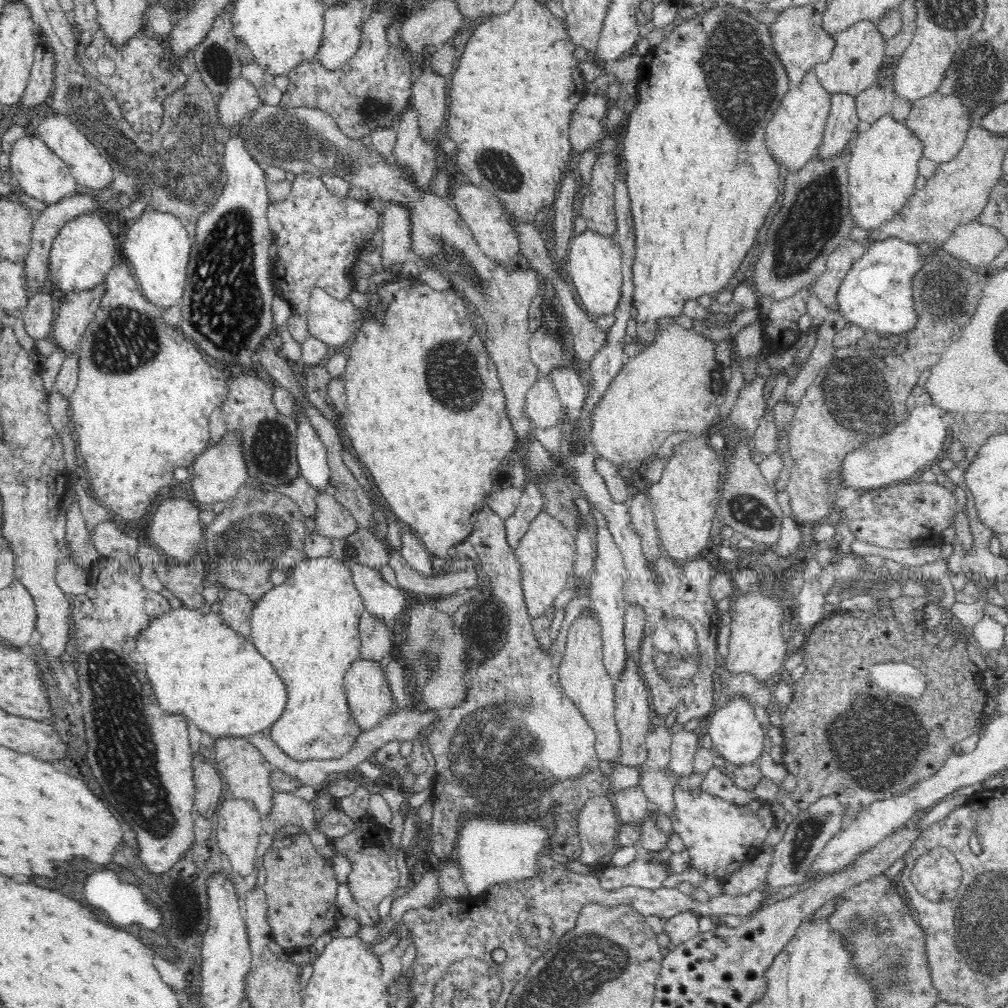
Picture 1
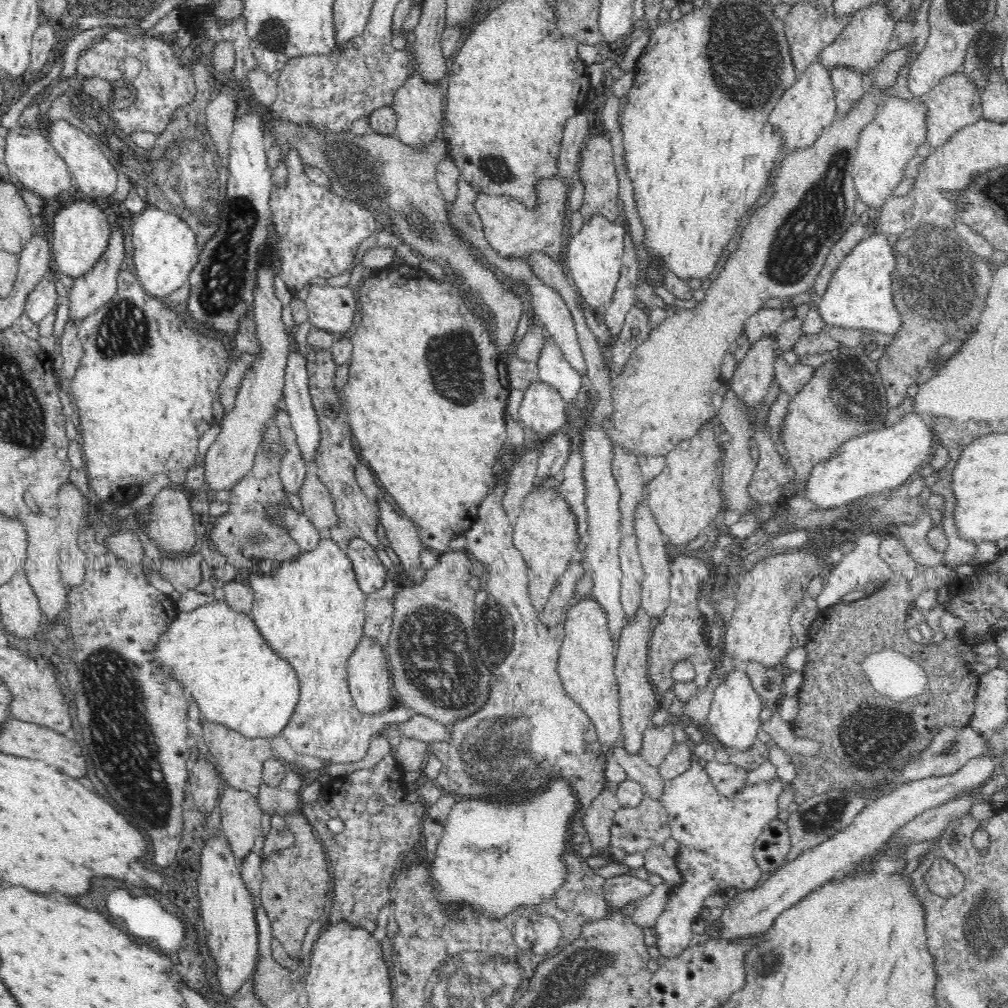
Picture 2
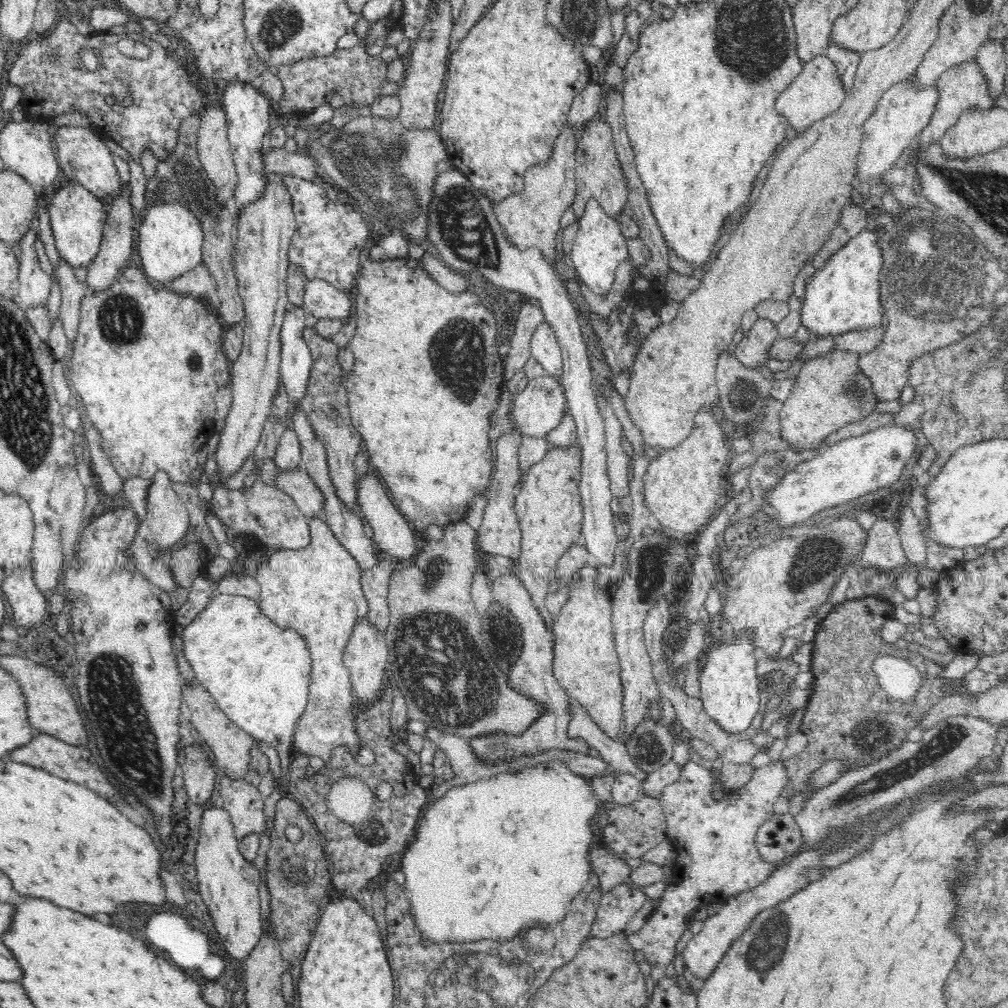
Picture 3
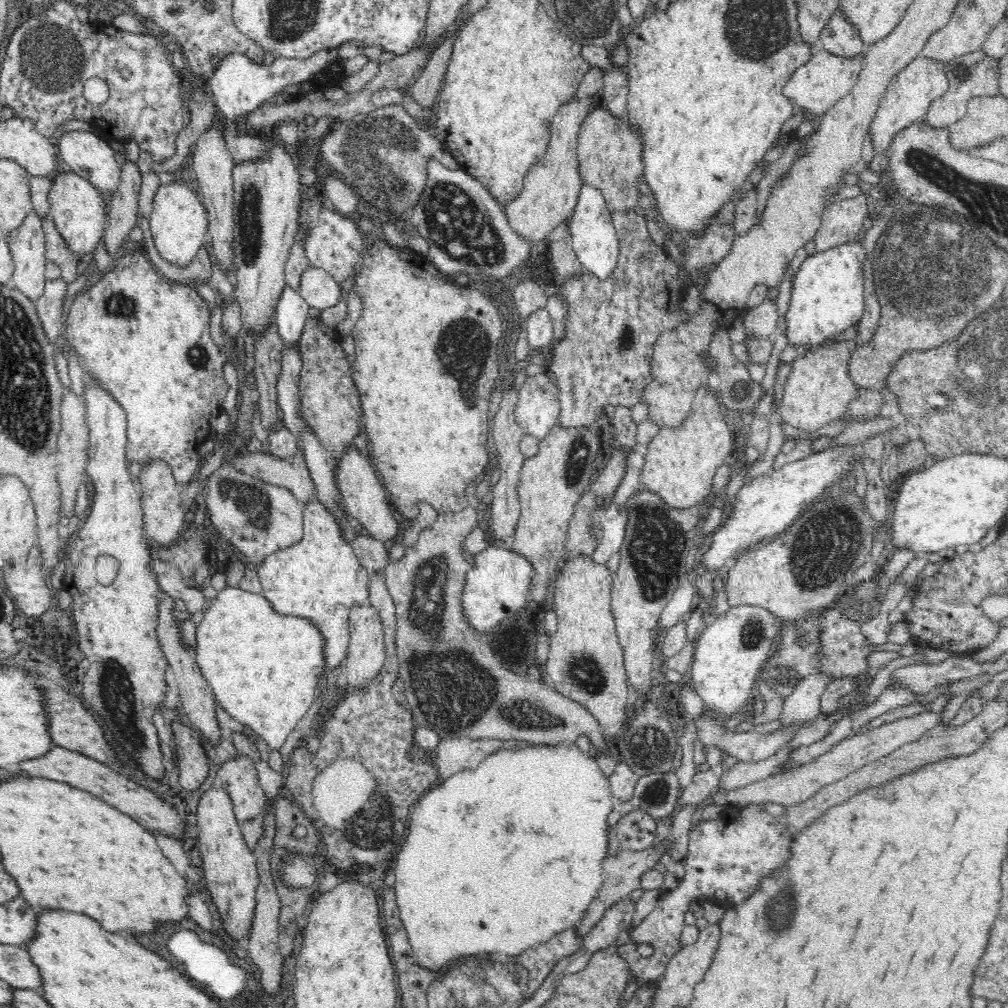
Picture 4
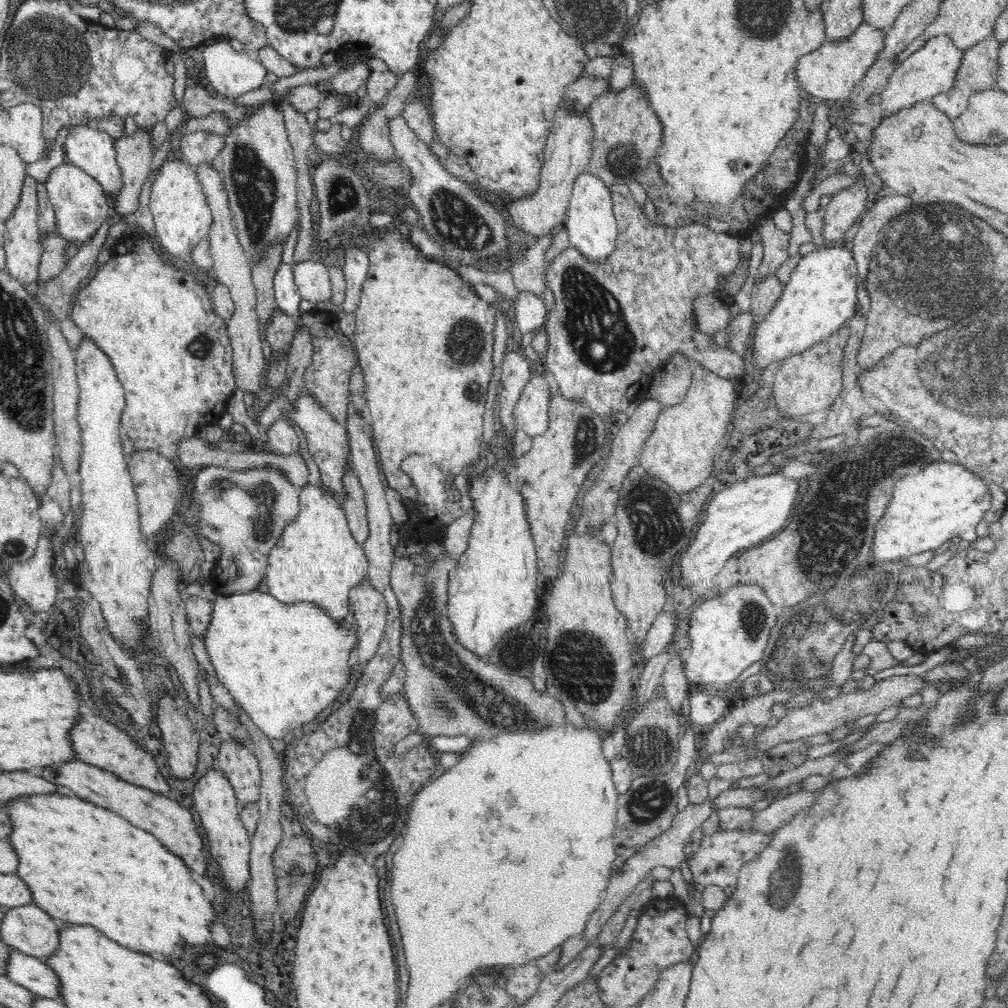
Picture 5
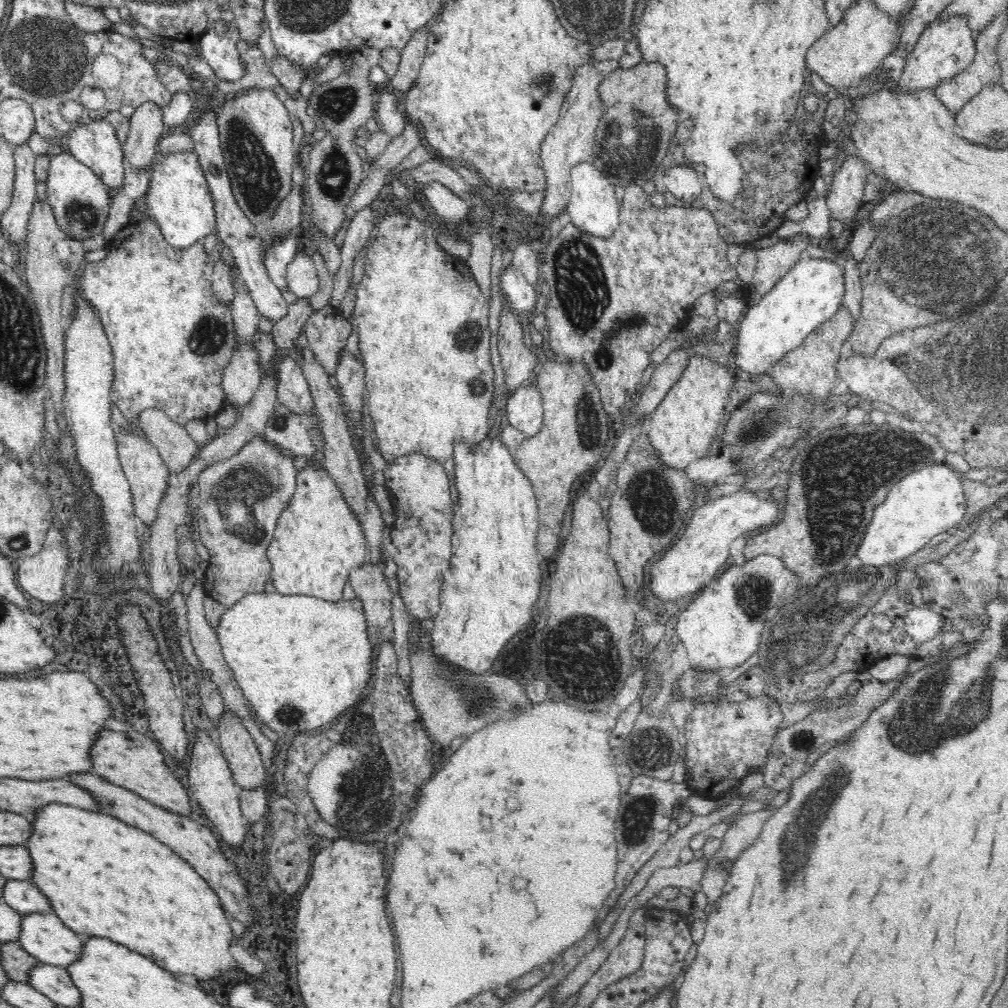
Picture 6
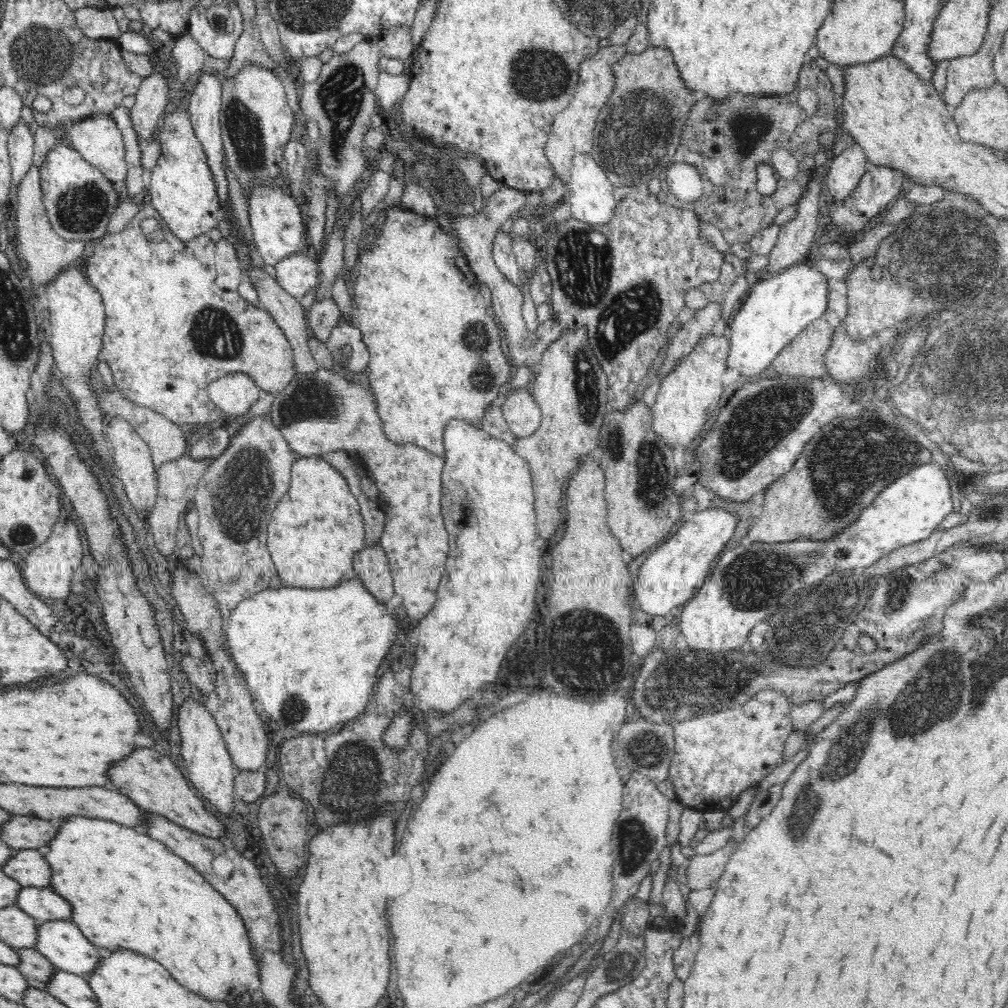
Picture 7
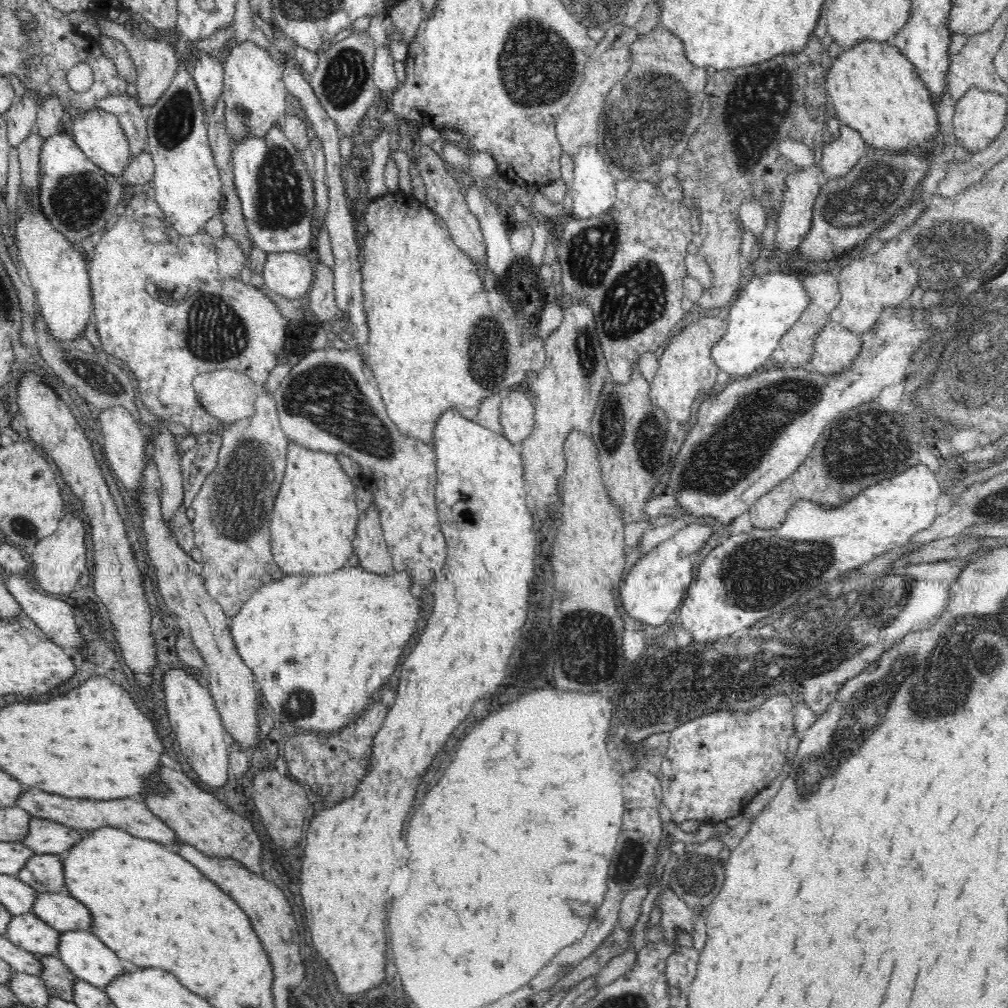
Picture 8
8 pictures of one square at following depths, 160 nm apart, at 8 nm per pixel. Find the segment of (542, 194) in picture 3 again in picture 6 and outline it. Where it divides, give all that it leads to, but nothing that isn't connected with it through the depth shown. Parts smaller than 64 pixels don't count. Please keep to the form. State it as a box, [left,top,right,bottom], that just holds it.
[539,61,618,219]

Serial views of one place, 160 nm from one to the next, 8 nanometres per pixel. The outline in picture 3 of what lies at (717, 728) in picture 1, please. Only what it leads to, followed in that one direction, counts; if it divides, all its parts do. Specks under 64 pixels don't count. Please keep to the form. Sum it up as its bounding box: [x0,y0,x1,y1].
[700,640,761,735]

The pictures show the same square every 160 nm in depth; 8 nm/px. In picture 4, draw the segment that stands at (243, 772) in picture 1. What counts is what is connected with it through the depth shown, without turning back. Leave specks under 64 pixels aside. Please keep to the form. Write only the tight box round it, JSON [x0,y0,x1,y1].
[157,592,226,748]

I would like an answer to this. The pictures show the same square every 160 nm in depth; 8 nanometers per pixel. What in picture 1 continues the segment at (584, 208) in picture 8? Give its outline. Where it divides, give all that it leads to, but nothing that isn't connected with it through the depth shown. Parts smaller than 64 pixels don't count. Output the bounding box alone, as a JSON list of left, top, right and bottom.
[566,229,623,317]

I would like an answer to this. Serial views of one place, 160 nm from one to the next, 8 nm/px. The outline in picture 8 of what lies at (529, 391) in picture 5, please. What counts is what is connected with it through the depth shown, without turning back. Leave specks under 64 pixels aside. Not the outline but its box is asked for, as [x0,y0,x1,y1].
[499,387,535,443]

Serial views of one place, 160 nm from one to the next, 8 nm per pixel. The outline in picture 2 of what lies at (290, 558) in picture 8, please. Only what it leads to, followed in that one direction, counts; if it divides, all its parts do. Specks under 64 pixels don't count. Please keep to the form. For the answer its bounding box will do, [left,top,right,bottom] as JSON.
[250,534,415,764]

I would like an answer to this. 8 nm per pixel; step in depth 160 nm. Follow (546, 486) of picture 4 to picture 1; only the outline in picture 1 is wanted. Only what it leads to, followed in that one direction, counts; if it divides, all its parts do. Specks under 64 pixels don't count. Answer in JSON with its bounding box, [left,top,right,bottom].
[514,510,577,618]

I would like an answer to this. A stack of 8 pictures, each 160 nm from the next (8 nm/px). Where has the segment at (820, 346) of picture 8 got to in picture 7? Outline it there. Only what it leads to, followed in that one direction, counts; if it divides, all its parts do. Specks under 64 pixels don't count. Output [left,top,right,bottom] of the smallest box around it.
[825,329,886,382]

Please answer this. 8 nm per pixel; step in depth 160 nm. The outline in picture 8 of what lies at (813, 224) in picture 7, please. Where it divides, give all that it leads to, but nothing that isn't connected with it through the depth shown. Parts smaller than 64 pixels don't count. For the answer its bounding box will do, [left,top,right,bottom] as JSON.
[775,165,823,253]

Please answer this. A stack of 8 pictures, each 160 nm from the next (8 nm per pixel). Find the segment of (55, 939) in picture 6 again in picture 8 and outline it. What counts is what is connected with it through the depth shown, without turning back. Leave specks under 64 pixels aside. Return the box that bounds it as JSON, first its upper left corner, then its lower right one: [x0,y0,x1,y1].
[56,930,132,989]

